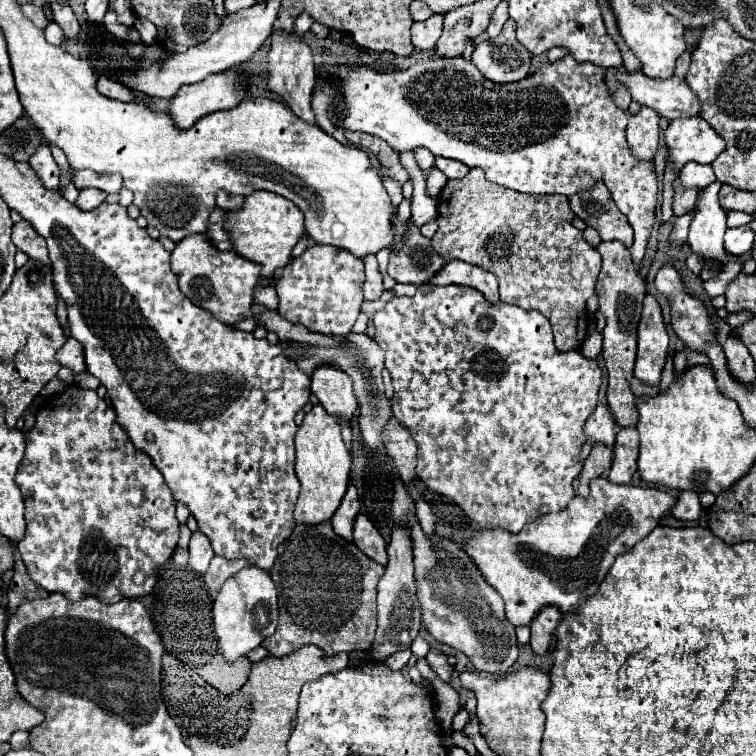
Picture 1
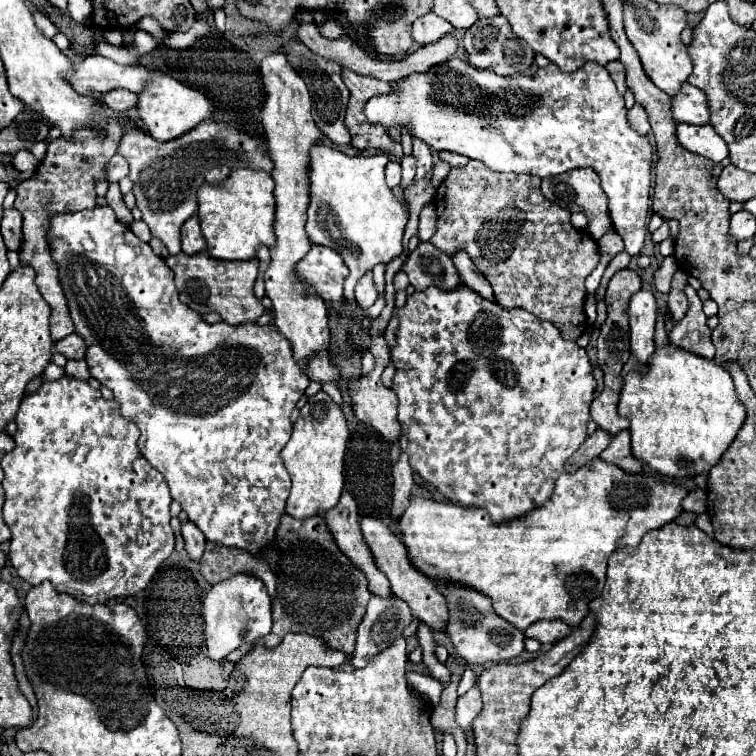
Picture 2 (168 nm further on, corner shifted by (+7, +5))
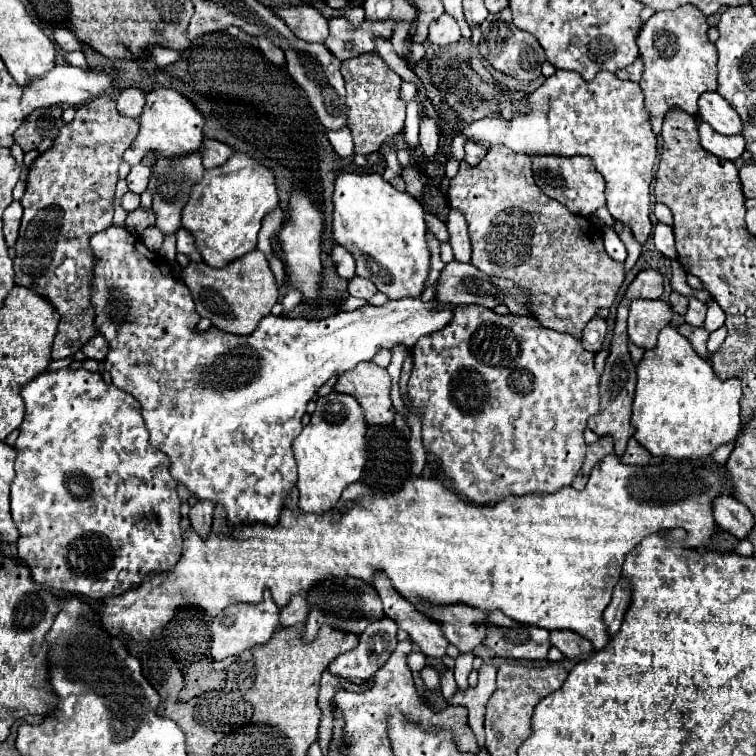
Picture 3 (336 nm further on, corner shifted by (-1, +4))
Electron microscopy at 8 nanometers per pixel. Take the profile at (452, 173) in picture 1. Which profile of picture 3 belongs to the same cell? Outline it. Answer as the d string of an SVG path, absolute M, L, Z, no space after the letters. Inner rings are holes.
M466 143L466 155L464 155L464 161L468 163L468 165L478 165L482 159L484 159L484 155L486 155L486 151L482 149L482 147L476 147L476 143Z

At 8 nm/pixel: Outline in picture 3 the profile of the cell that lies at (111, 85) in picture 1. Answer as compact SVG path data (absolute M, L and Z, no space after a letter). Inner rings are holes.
M126 87L120 91L118 99L118 111L126 117L138 117L144 109L144 91L136 87Z

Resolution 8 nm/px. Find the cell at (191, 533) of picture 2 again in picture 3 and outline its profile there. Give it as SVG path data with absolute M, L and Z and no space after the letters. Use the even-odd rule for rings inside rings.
M196 503L192 509L190 509L190 523L192 523L192 529L202 537L206 539L208 533L210 533L210 527L212 527L212 503Z

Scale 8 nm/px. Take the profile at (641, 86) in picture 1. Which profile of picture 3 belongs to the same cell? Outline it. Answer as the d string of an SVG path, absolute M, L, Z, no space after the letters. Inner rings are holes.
M716 91L702 93L698 99L698 107L700 107L700 111L698 111L696 119L710 123L714 127L714 131L718 131L722 135L738 135L740 133L742 123L740 123L738 113Z

